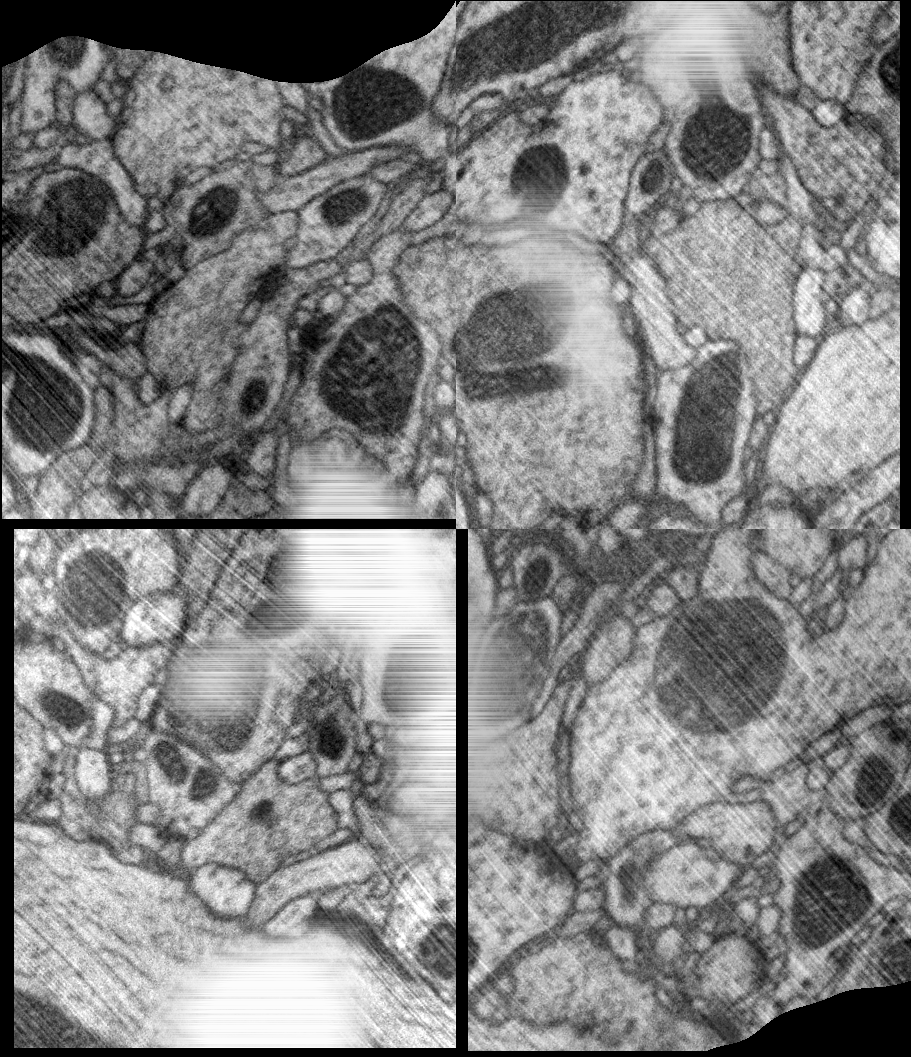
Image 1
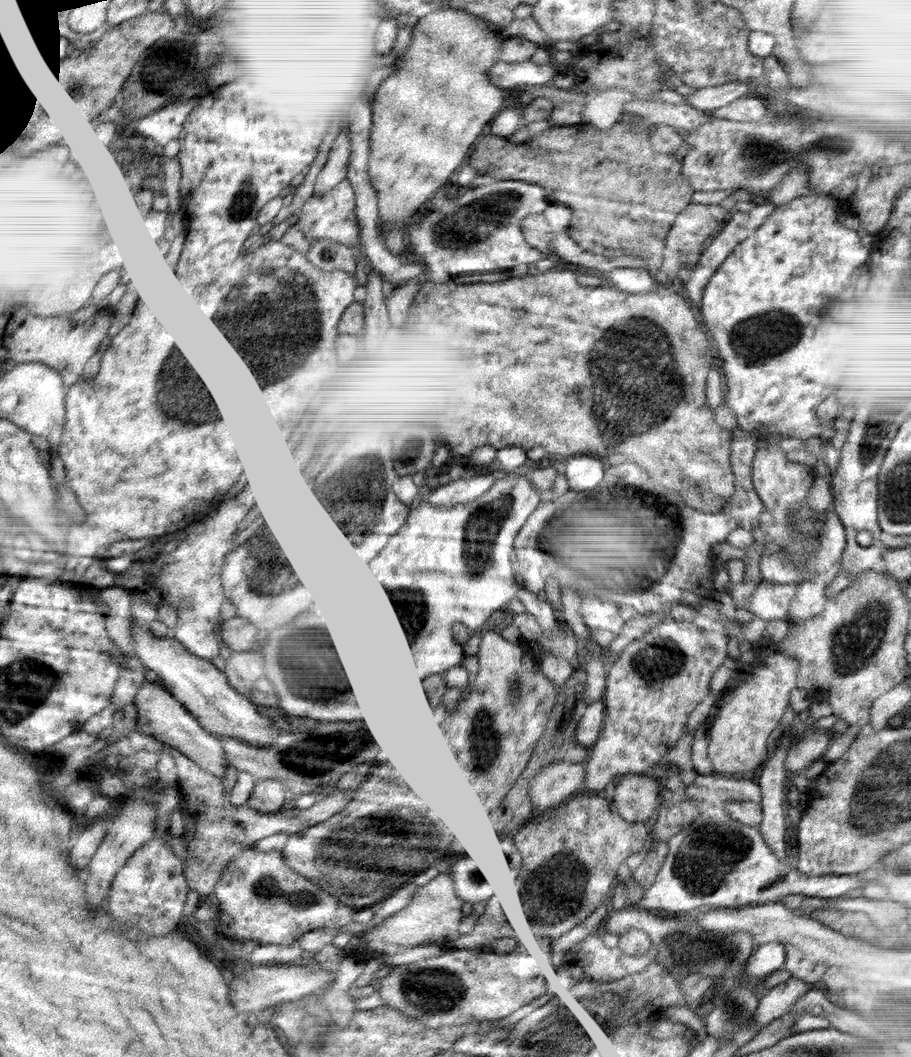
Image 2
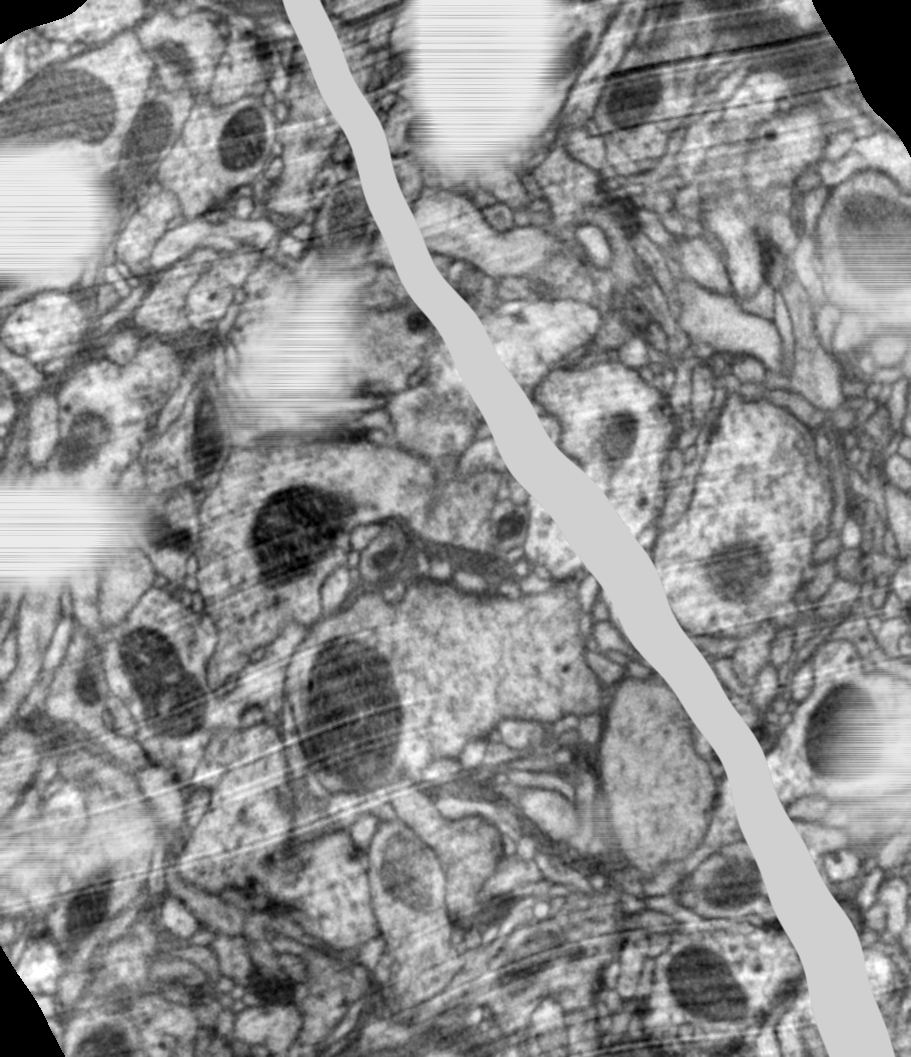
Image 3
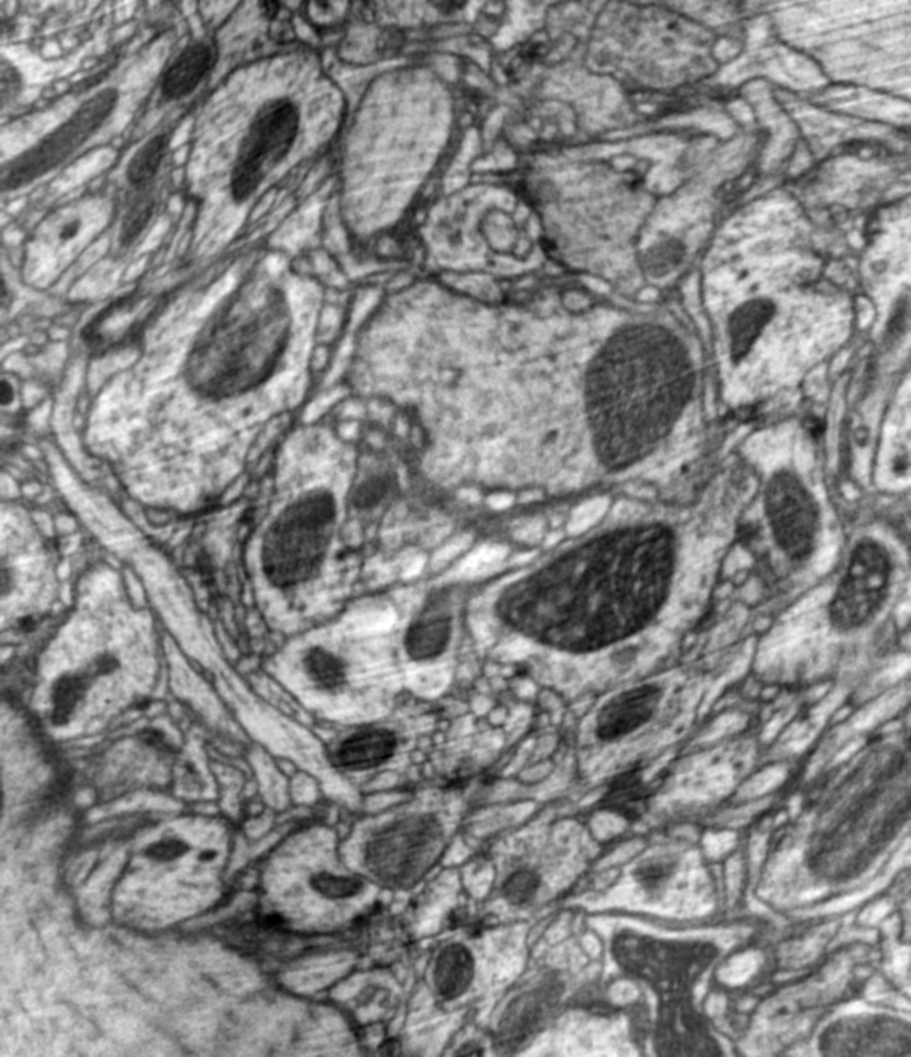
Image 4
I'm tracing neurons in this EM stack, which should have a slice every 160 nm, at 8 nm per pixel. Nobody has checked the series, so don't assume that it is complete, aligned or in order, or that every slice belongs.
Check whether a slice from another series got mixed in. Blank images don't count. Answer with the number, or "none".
none

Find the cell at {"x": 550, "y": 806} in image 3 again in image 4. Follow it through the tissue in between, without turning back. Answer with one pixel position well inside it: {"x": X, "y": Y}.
{"x": 500, "y": 229}

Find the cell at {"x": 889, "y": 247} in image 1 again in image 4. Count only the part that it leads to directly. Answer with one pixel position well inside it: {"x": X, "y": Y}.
{"x": 525, "y": 6}

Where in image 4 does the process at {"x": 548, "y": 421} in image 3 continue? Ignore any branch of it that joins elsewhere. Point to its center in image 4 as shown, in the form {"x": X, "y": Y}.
{"x": 378, "y": 571}

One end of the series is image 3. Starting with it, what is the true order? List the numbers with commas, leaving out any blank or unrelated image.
3, 4, 2, 1

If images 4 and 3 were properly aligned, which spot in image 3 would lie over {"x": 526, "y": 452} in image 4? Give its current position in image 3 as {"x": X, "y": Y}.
{"x": 410, "y": 615}

